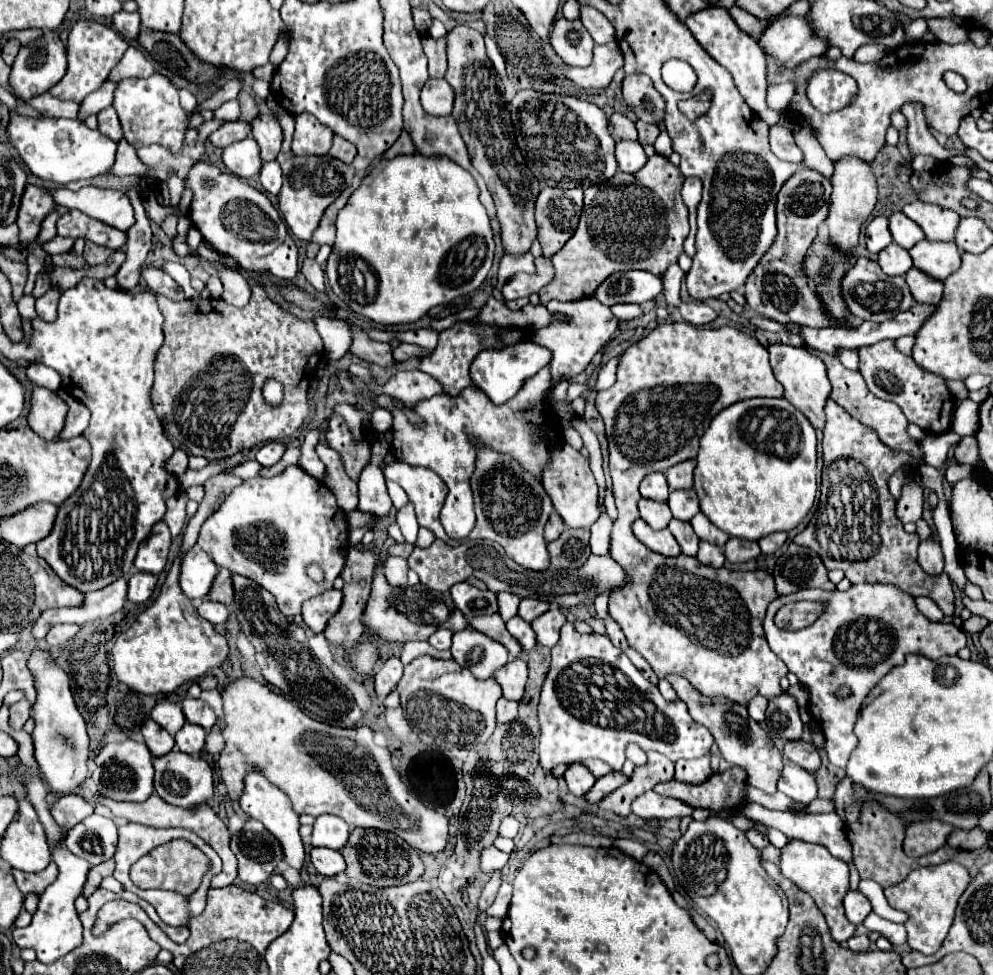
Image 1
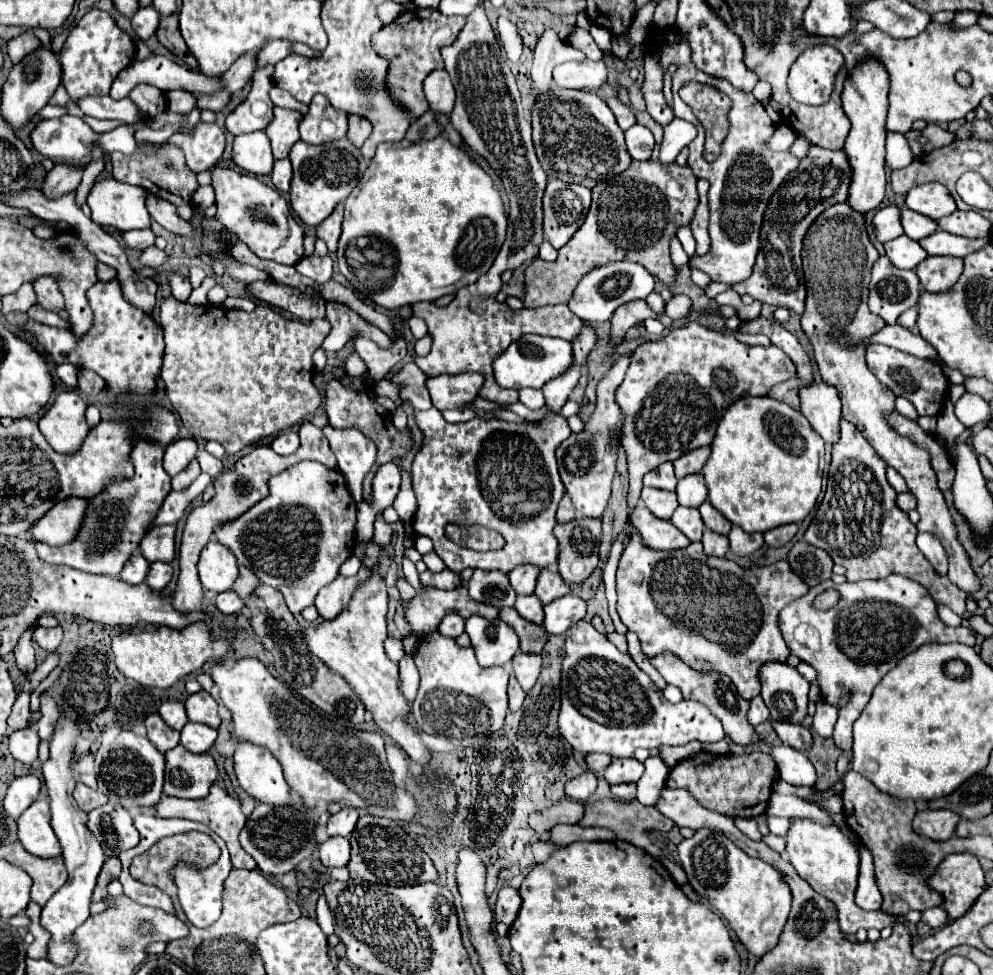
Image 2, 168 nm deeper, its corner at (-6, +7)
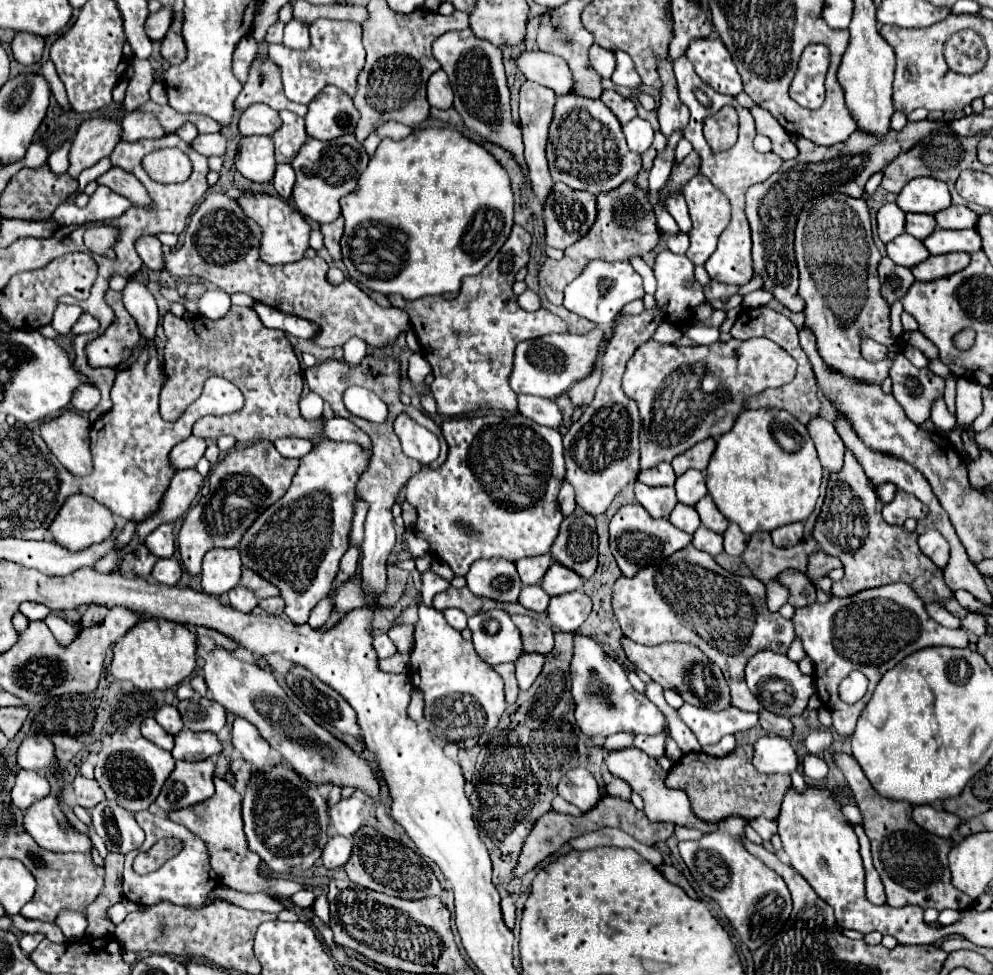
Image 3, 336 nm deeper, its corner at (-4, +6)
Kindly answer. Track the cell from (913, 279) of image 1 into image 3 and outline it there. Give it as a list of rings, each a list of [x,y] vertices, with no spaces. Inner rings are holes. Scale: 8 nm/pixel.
[[[955,252],[955,254],[941,254],[941,256],[929,256],[915,268],[911,268],[913,276],[919,282],[931,282],[943,276],[951,276],[959,270],[963,270],[969,264],[969,254],[965,252]]]

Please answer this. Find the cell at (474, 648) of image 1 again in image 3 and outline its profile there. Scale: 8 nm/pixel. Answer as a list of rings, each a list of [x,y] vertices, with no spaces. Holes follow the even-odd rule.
[[[491,610],[471,616],[469,628],[473,632],[475,652],[485,664],[497,666],[515,662],[521,656],[521,636],[509,614]]]

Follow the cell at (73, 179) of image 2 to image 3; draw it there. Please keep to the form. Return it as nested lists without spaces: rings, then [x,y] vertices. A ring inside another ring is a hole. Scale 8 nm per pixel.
[[[93,118],[83,122],[69,150],[67,174],[77,178],[81,170],[109,156],[115,144],[119,142],[119,132],[121,132],[119,122],[111,122],[105,118]]]

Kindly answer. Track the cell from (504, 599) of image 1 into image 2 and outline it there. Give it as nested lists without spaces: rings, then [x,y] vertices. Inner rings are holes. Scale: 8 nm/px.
[[[517,565],[511,573],[509,573],[509,579],[511,579],[511,585],[513,589],[519,593],[519,595],[531,595],[535,591],[535,583],[537,583],[537,577],[539,577],[539,567],[535,565]]]

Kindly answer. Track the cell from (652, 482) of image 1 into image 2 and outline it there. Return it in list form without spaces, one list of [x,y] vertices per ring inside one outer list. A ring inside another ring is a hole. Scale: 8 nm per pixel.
[[[661,463],[661,467],[649,471],[649,473],[643,477],[643,485],[645,485],[645,487],[657,487],[657,489],[675,491],[677,477],[675,477],[675,473],[673,473],[673,463]]]

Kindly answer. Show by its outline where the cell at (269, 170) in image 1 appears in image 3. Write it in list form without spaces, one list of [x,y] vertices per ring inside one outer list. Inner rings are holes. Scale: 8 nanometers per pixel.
[[[277,164],[275,170],[275,178],[273,178],[273,186],[277,190],[277,194],[285,200],[291,198],[291,190],[295,184],[295,172],[291,168],[291,164]]]

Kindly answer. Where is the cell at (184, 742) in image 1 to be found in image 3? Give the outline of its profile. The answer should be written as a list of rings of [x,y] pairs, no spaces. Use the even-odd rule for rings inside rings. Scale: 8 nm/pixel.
[[[183,728],[175,736],[175,748],[171,750],[175,760],[205,760],[221,752],[221,742],[213,732],[191,732]]]

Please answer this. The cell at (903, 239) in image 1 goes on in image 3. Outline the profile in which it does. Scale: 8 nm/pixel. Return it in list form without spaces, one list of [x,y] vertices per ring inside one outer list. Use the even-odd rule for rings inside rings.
[[[907,214],[905,232],[915,236],[917,240],[925,240],[935,230],[935,216],[931,214]]]

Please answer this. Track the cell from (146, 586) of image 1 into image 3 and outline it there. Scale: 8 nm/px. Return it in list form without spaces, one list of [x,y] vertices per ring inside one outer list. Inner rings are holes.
[[[167,558],[167,560],[157,560],[153,572],[151,572],[151,578],[159,584],[165,584],[165,586],[175,586],[177,580],[181,578],[181,566],[175,558]]]

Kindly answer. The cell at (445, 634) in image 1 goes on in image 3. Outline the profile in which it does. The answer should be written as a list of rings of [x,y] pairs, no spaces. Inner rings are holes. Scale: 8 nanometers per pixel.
[[[449,608],[449,610],[445,610],[443,614],[445,614],[447,622],[449,622],[453,628],[457,628],[459,632],[467,628],[467,616],[465,616],[461,610],[457,610],[457,608]]]

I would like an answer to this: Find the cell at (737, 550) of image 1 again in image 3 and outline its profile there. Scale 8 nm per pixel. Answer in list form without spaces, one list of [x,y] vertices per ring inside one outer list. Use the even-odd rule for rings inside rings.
[[[729,524],[729,528],[725,530],[723,538],[725,538],[725,552],[727,552],[727,554],[731,554],[731,556],[741,556],[741,554],[745,552],[749,536],[745,536],[737,524]]]

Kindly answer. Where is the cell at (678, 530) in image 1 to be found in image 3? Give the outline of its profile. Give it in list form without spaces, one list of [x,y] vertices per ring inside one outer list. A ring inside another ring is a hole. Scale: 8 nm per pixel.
[[[681,502],[671,512],[669,520],[671,520],[673,526],[677,526],[679,530],[683,530],[687,534],[695,534],[695,530],[701,526],[697,510],[693,506],[687,506],[687,504],[681,504]]]

